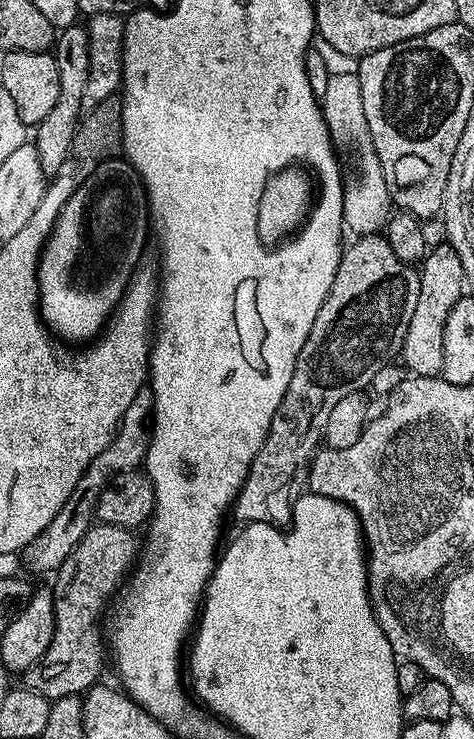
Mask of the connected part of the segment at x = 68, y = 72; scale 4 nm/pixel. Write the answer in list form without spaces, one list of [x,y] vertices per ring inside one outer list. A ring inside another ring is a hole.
[[[83,23],[71,24],[69,28],[59,29],[54,41],[54,55],[58,62],[58,103],[42,122],[35,125],[34,143],[38,162],[42,166],[45,177],[51,178],[65,167],[72,151],[72,139],[76,133],[76,125],[82,115],[82,94],[86,94],[86,78],[90,74],[90,38],[87,27]]]

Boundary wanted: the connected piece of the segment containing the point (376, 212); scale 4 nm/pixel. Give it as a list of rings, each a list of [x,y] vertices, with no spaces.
[[[334,74],[327,83],[326,94],[319,99],[320,111],[324,114],[324,121],[328,133],[332,135],[333,145],[337,149],[361,148],[358,160],[358,177],[349,179],[345,187],[343,198],[343,216],[345,227],[356,236],[370,236],[381,233],[388,223],[394,205],[386,187],[386,180],[382,174],[381,163],[372,147],[370,130],[366,126],[366,110],[362,110],[362,86],[356,74]]]

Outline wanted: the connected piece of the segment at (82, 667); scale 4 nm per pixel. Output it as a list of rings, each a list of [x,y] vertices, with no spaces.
[[[93,523],[70,558],[62,562],[60,569],[54,573],[53,580],[56,581],[50,584],[54,606],[54,638],[50,638],[50,646],[40,661],[23,673],[23,687],[42,694],[51,702],[67,696],[80,696],[101,679],[104,660],[106,664],[106,640],[101,625],[99,628],[96,623],[100,615],[102,620],[104,607],[107,604],[109,607],[110,601],[121,591],[133,571],[136,535],[130,528]]]

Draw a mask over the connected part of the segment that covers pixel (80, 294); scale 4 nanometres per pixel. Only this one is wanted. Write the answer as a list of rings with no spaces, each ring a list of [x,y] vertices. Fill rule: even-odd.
[[[113,158],[104,160],[101,164],[95,165],[89,172],[92,173],[90,173],[89,176],[87,173],[87,175],[81,179],[78,190],[74,190],[74,194],[66,202],[64,209],[60,211],[60,217],[52,227],[52,233],[49,234],[48,241],[44,244],[44,252],[40,255],[40,269],[36,275],[38,278],[38,286],[40,287],[40,315],[45,325],[47,325],[57,337],[60,335],[61,338],[59,337],[59,339],[64,342],[72,342],[68,340],[92,342],[104,331],[112,313],[115,312],[120,304],[120,299],[124,296],[124,292],[128,288],[128,283],[137,271],[138,265],[136,265],[136,263],[139,262],[140,255],[144,252],[144,243],[148,240],[148,232],[150,236],[150,205],[148,202],[148,193],[144,190],[144,182],[140,179],[140,175],[136,173],[136,169],[128,163],[127,159]]]

